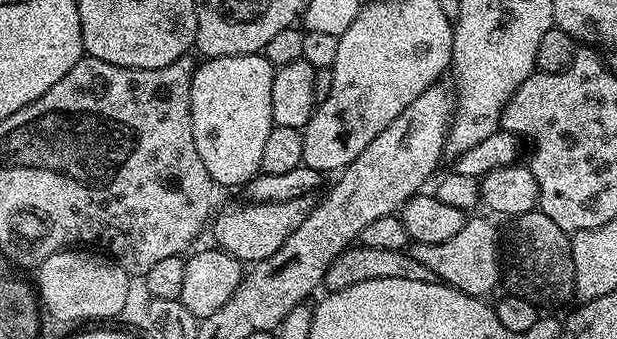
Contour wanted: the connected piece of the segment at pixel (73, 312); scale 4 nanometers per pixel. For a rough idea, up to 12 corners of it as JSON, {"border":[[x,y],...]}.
{"border":[[62,250],[36,287],[55,319],[117,316],[131,277],[93,250]]}

